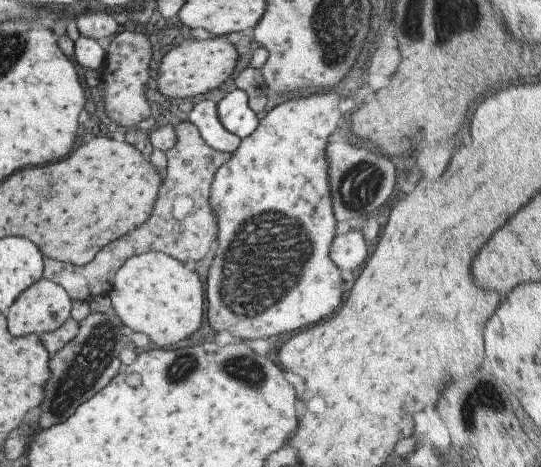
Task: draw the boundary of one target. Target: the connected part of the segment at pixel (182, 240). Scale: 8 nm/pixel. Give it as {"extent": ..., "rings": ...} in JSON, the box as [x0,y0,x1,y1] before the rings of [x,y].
{"extent":[42,122,230,302],"rings":[[[179,122],[174,127],[175,145],[165,152],[166,175],[159,192],[156,194],[151,214],[147,220],[121,236],[119,240],[107,244],[84,265],[72,265],[45,258],[42,278],[58,284],[73,301],[89,302],[95,296],[107,295],[111,290],[114,274],[119,267],[133,255],[157,251],[185,263],[197,261],[209,252],[211,244],[215,246],[215,234],[218,232],[216,218],[209,208],[209,184],[217,168],[230,154],[211,150],[201,139],[195,124]]]}

